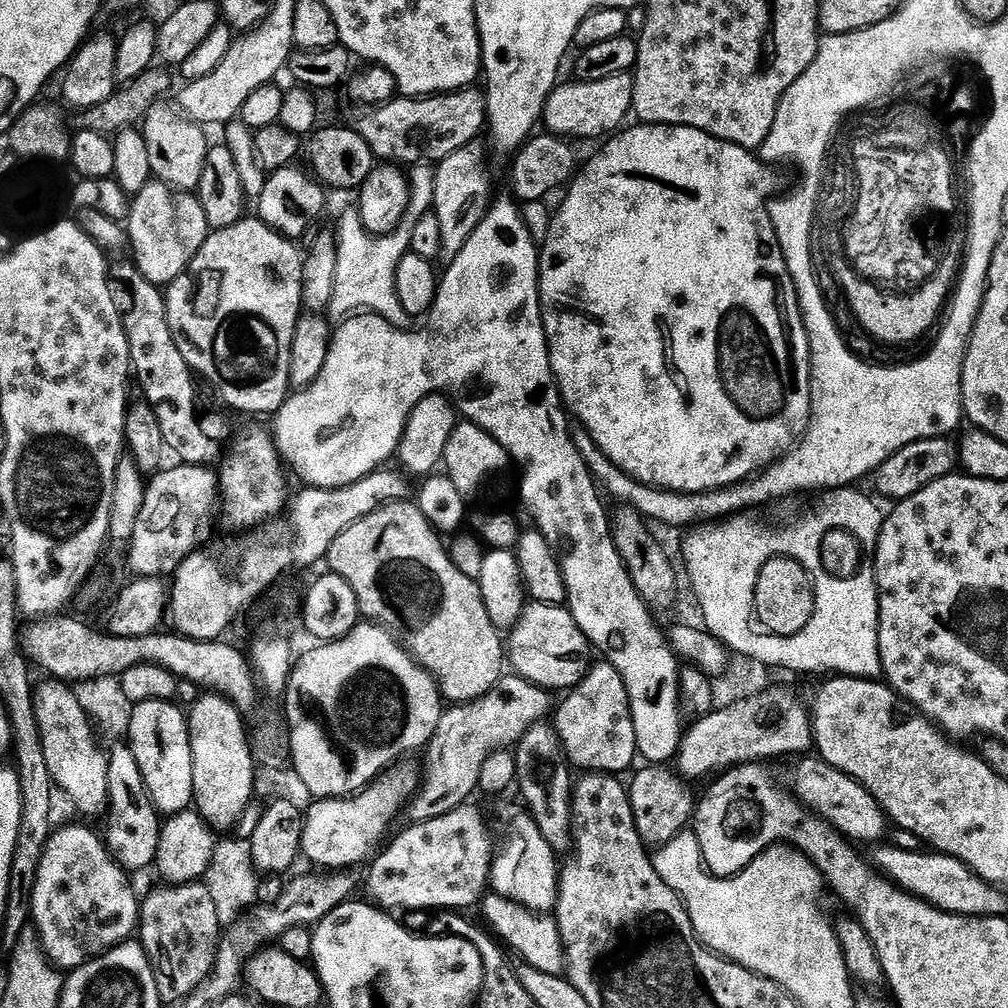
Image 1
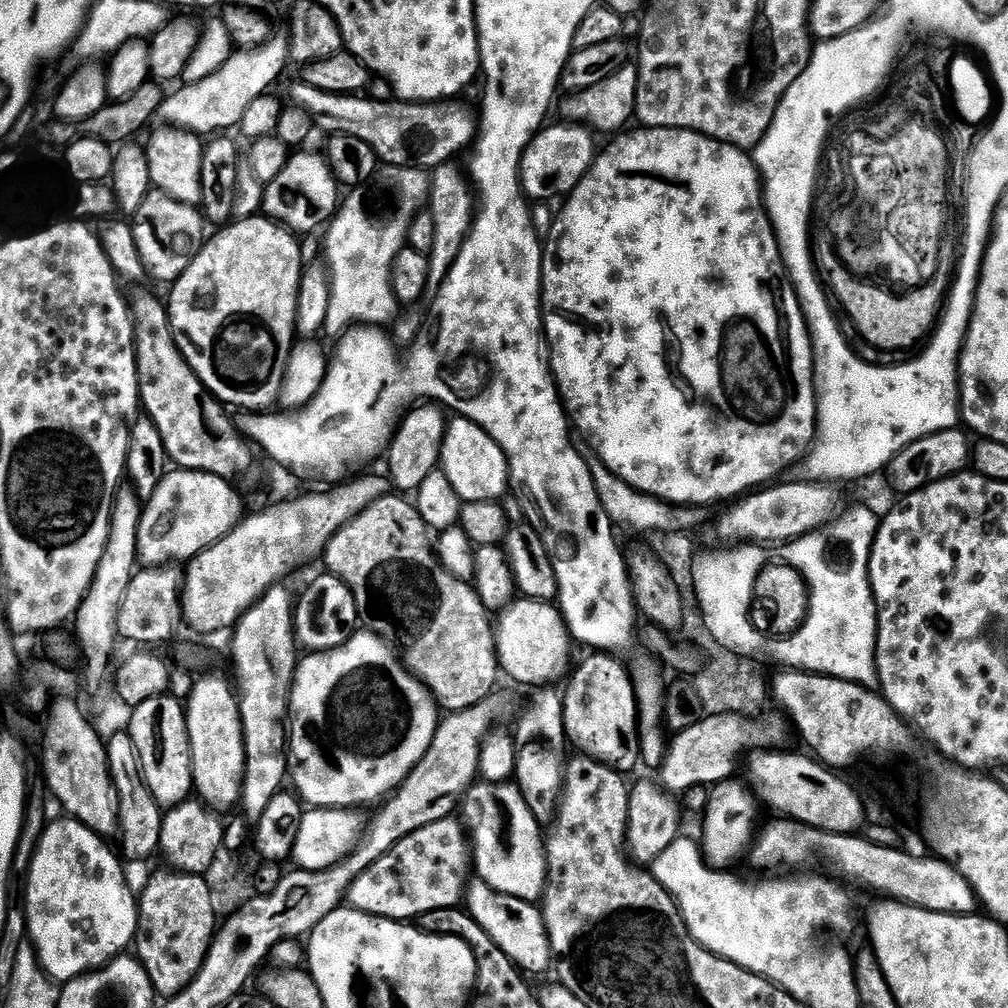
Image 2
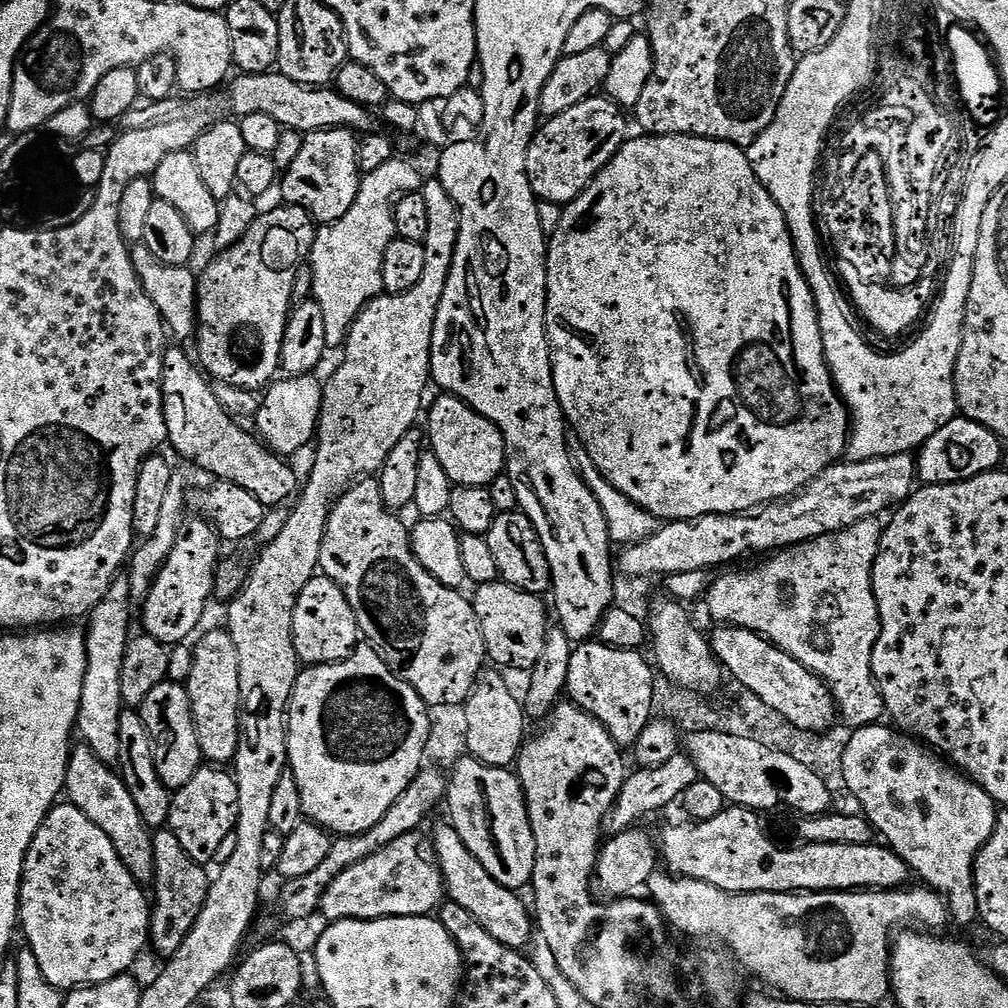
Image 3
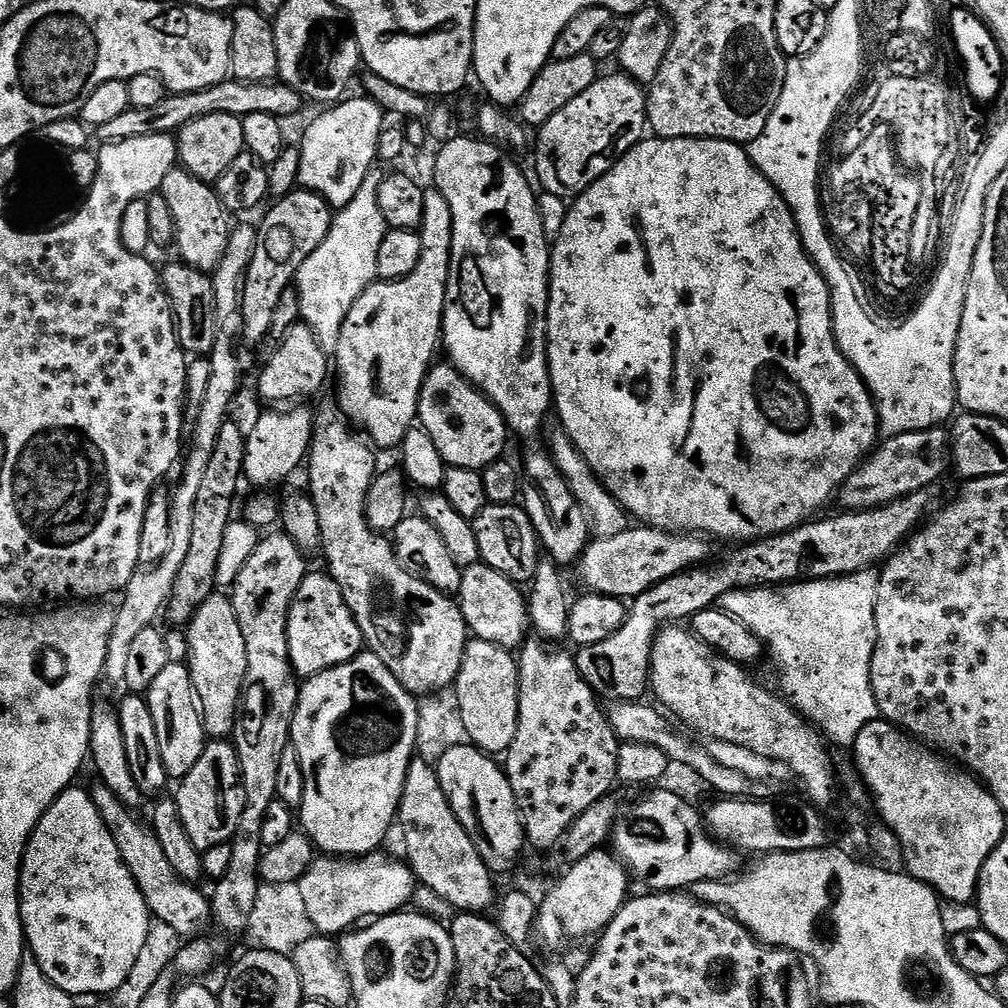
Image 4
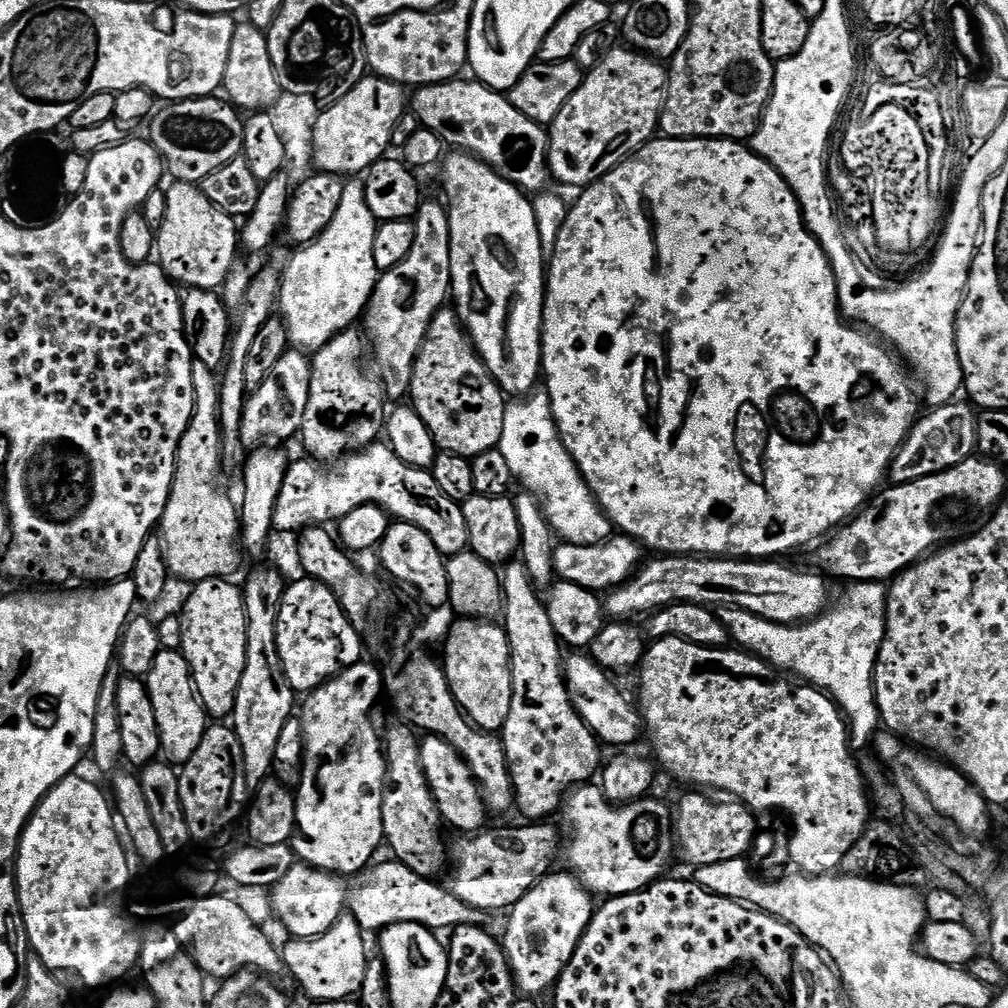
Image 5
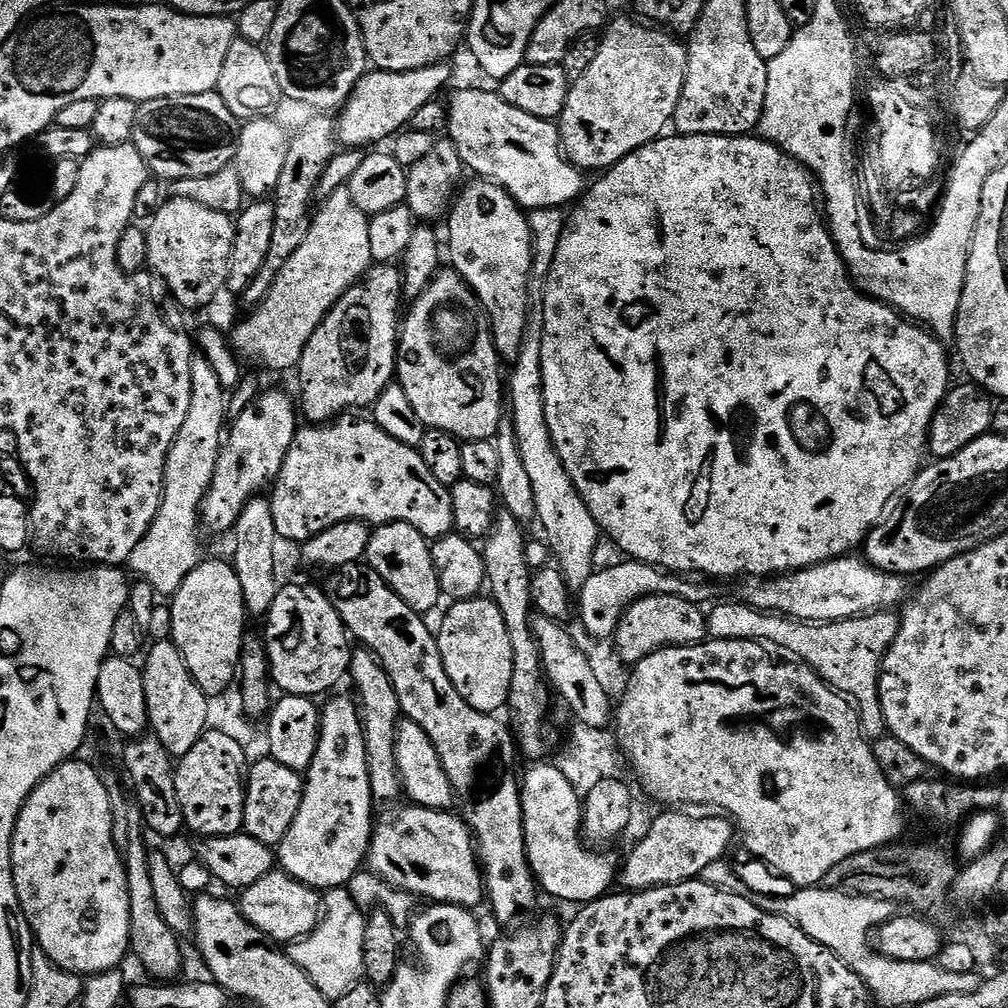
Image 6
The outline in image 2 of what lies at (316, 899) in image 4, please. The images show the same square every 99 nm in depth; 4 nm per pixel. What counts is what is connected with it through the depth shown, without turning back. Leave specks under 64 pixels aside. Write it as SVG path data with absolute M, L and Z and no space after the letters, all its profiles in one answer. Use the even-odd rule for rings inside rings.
M456 818L430 822L430 826L422 826L422 830L414 830L406 838L402 838L391 850L374 866L370 866L362 874L358 874L356 881L348 887L346 897L347 907L365 912L371 916L378 916L382 920L399 920L412 922L415 916L430 914L439 908L455 909L456 904L465 899L466 883L470 874L470 840L462 827L461 821Z

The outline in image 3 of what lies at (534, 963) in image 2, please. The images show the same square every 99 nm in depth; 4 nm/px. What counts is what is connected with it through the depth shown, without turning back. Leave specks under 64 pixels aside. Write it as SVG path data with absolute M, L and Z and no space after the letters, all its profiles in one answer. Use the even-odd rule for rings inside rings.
M444 822L433 830L432 836L430 835L430 848L437 864L440 865L440 873L444 875L447 899L462 906L462 910L470 910L470 914L474 914L474 918L478 918L485 930L494 938L498 938L498 942L502 942L508 948L527 949L534 935L534 920L530 915L529 905L527 908L516 897L519 895L513 889L502 886L494 878L490 878L486 866L482 866L482 862L478 862L478 858L470 854L466 842L462 842L451 823Z

